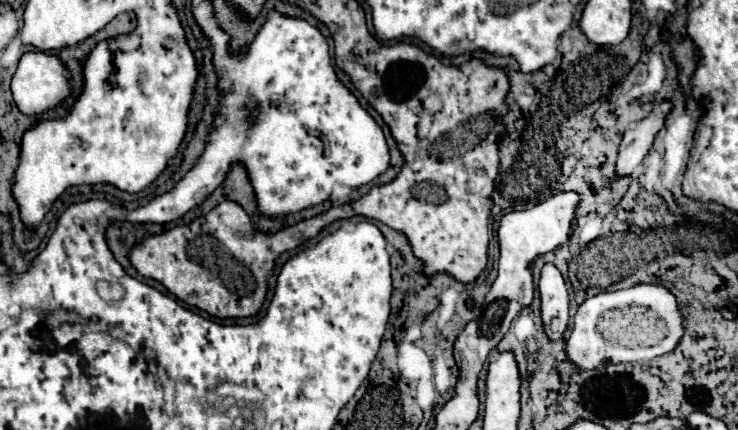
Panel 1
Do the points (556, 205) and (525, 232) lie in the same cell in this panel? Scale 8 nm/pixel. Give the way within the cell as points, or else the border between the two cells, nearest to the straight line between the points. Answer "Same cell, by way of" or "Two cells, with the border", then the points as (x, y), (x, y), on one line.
Same cell, by way of (540, 218)

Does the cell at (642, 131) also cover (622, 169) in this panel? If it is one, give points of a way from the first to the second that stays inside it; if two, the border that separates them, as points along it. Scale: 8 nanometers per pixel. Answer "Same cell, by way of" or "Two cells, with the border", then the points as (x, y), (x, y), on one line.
Same cell, by way of (634, 150)

